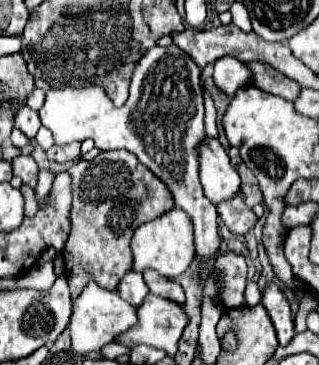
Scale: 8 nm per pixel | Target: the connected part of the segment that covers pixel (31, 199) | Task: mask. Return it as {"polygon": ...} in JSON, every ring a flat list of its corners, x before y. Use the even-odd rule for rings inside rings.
{"polygon":[[22,185,20,191,22,191,22,195,24,195,24,215,26,215,26,217,32,217,32,215,38,211,36,195,34,195,34,191,32,191,28,185]]}

